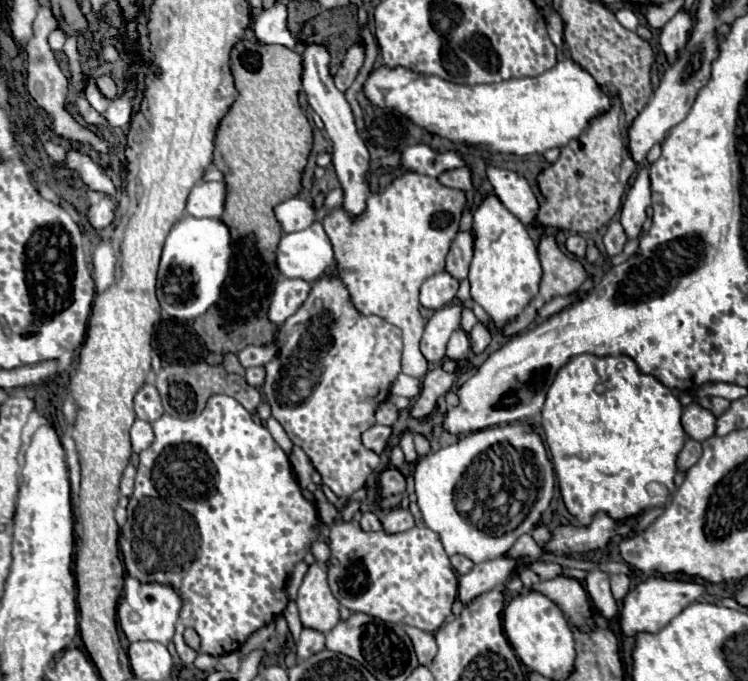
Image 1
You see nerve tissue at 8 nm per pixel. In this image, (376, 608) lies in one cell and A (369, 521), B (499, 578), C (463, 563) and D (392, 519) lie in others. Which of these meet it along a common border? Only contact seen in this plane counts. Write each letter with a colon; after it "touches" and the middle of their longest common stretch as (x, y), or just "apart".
A: touches (368, 530)
B: touches (458, 586)
C: touches (452, 566)
D: touches (398, 531)

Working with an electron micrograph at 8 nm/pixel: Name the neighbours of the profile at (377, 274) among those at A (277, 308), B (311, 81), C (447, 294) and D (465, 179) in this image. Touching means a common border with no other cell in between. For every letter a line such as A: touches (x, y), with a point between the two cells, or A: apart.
A: apart
B: touches (365, 208)
C: touches (423, 282)
D: touches (449, 186)

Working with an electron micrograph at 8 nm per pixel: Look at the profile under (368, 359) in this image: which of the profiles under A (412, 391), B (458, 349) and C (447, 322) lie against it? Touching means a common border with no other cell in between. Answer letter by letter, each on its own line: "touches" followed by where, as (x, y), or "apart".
A: touches (393, 382)
B: apart
C: apart

